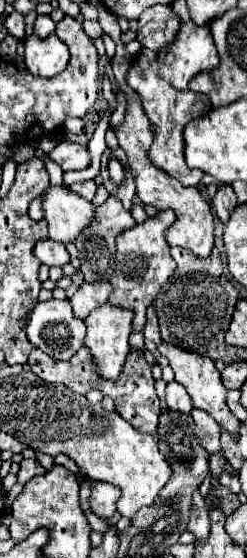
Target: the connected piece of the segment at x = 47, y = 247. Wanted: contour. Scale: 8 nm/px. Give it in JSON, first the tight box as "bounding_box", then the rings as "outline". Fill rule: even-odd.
{"bounding_box":[34,239,70,267],"outline":[[[52,239],[40,241],[34,249],[34,255],[48,267],[64,267],[70,263],[70,255],[62,243],[56,243]]]}

